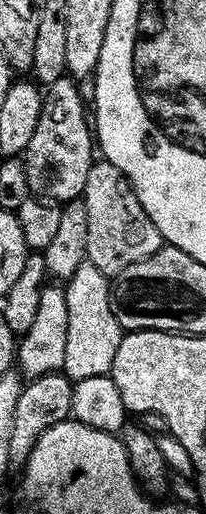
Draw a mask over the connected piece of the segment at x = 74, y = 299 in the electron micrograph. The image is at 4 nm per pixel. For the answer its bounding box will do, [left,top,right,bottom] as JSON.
[62,260,123,381]

